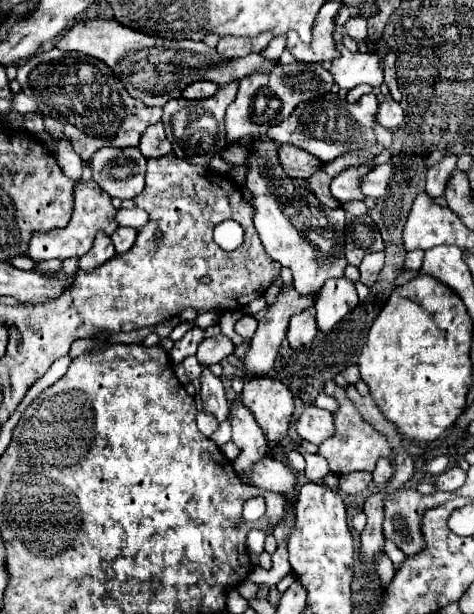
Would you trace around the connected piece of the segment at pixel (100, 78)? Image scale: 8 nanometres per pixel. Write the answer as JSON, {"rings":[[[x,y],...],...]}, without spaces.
{"rings":[[[52,47],[20,63],[16,79],[44,115],[64,123],[66,139],[84,161],[102,147],[138,147],[148,125],[158,123],[162,117],[162,109],[146,107],[142,101],[130,97],[122,81],[114,77],[112,69],[90,55],[76,55],[74,51]]]}

